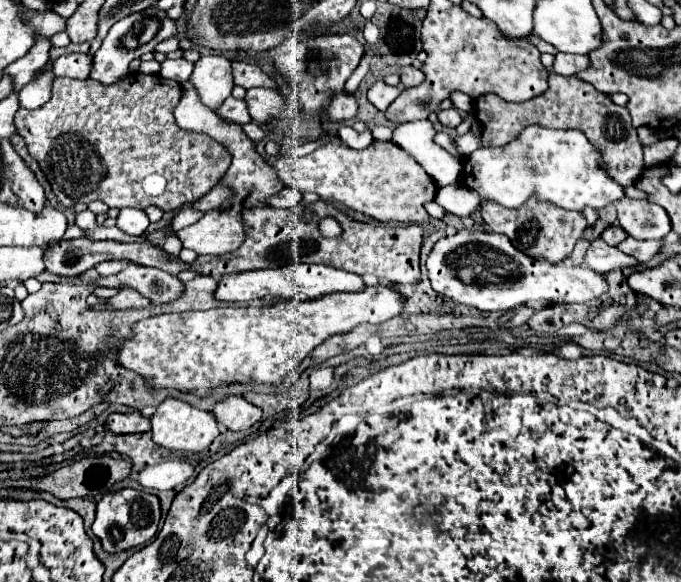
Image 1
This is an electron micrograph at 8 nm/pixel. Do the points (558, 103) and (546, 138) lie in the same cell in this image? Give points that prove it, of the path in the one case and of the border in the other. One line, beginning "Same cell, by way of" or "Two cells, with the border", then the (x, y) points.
Two cells, with the border (507, 144), (516, 137), (519, 137), (519, 134), (527, 126), (533, 124), (552, 129), (579, 129), (586, 134), (588, 139)

